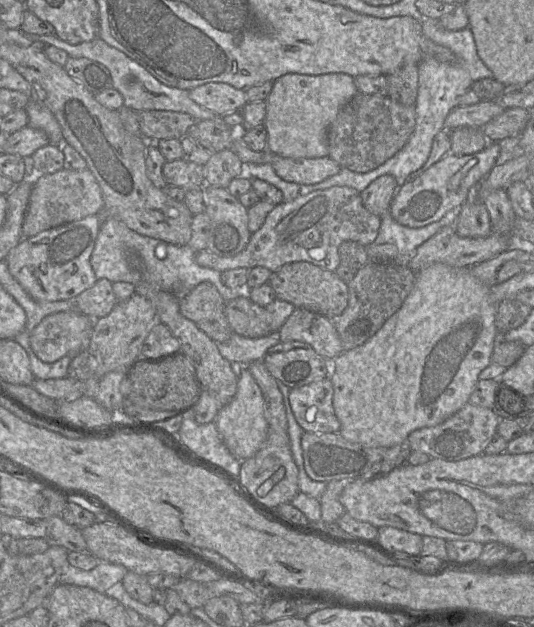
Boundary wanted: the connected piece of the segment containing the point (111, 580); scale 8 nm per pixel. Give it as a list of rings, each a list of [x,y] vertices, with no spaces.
[[[100,561],[91,570],[81,570],[69,564],[60,575],[58,583],[88,587],[105,593],[114,584],[122,581],[127,572],[128,569],[123,565],[104,561]]]

